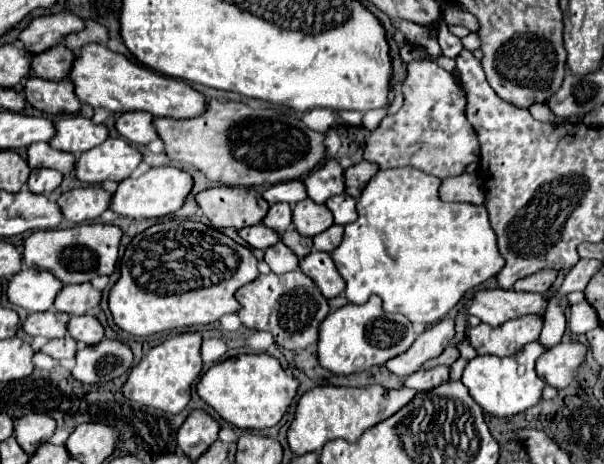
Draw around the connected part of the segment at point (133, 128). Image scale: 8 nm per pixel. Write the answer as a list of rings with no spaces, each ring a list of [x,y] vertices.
[[[125,112],[115,120],[117,132],[133,142],[133,144],[149,144],[157,138],[157,132],[153,128],[153,116],[147,112]]]

